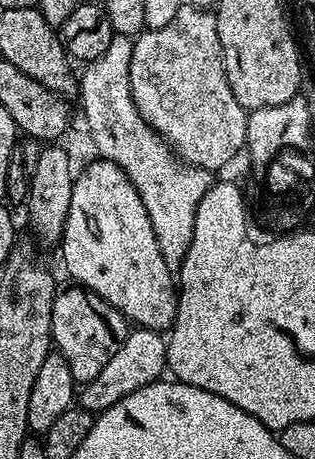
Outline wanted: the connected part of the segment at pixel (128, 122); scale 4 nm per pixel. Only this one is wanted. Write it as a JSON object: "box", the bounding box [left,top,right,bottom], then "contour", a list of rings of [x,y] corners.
{"box":[77,36,213,266],"contour":[[[114,36],[109,42],[109,50],[101,54],[101,58],[86,61],[83,77],[77,80],[77,93],[83,103],[83,120],[87,123],[87,132],[95,143],[100,157],[117,166],[133,182],[137,194],[141,194],[141,202],[145,202],[145,214],[149,214],[149,222],[153,222],[153,234],[157,234],[157,246],[165,258],[165,262],[177,266],[183,255],[189,250],[189,242],[193,238],[193,218],[197,214],[197,206],[201,198],[205,198],[213,183],[212,173],[206,168],[194,168],[184,164],[175,155],[172,145],[159,133],[153,131],[141,118],[137,106],[133,102],[131,83],[129,82],[129,62],[133,58],[133,40],[130,36]]]}

